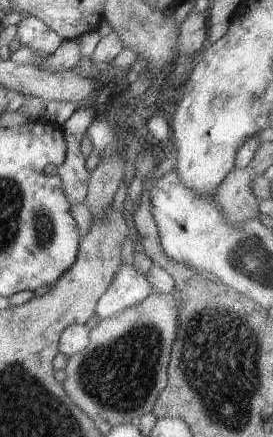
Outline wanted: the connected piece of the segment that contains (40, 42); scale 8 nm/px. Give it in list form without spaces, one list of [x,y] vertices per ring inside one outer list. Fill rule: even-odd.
[[[36,16],[21,19],[16,25],[16,33],[22,46],[42,55],[54,53],[64,43],[64,39],[56,31]]]

